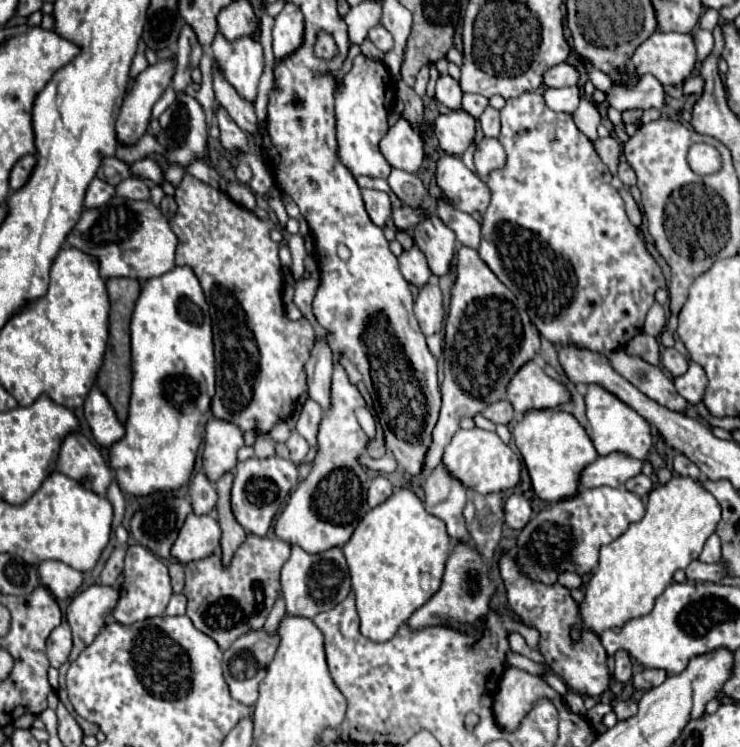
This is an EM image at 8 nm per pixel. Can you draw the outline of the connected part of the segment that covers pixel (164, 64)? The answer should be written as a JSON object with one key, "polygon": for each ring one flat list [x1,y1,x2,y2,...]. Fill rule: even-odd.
{"polygon":[[157,61,139,73,125,95,121,113,115,123,117,141,121,145,135,145,147,131,151,109,161,99,173,77,171,61]]}

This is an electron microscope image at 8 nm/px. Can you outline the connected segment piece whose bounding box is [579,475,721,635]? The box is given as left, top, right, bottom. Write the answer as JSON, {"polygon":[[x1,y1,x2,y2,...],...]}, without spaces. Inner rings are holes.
{"polygon":[[677,475,669,483,655,487,647,499,645,517,637,523,631,523,619,539,601,547,599,565,593,571,589,585,585,587,585,601,579,605,585,629,599,635,603,629,623,627,629,619,647,615,653,609,657,597,663,593,663,589,673,581,673,573,677,569,685,569,691,559,697,559,701,555,705,541,711,533,715,533,719,521,721,505,717,505,717,499,703,487,699,479]]}

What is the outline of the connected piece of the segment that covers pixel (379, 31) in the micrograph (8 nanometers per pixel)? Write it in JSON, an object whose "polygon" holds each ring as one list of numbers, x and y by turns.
{"polygon":[[377,25,369,31,369,39,383,51,387,53,389,49,393,49,393,37,389,37,389,31,383,25]]}

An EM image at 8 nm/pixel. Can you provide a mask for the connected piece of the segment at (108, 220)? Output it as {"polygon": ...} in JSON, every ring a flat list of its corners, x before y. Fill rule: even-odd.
{"polygon":[[111,197,111,201,97,209,85,209,75,229,67,235,67,243,99,261,99,271,103,279,111,277,131,277,131,279,149,279,167,273,175,267,175,247,177,237,169,229,167,217,151,201,129,201,123,197]]}

